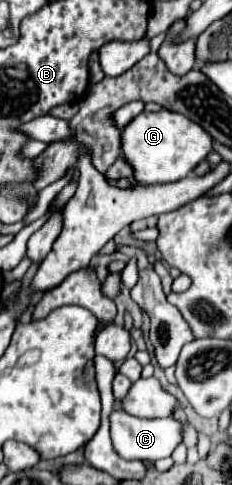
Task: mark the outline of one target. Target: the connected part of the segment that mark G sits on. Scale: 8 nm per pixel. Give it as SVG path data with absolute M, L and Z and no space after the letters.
M167 109L159 113L143 111L133 121L129 121L125 129L121 129L121 153L125 161L129 161L137 183L143 185L171 183L191 175L193 169L211 153L211 149L213 139L209 133L205 133L205 129L189 121L185 115Z

